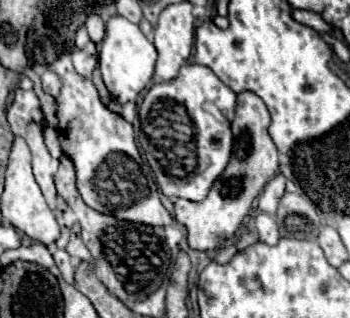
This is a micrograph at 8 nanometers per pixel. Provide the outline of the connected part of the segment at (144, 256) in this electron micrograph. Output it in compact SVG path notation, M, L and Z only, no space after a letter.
M61 156L61 166L55 176L55 184L59 196L63 196L63 200L69 204L81 224L83 242L95 260L95 274L107 286L107 290L123 302L145 300L149 294L153 294L161 286L171 264L171 252L163 238L165 230L161 226L145 226L127 220L117 220L115 216L91 210L77 190L75 166L67 156Z

